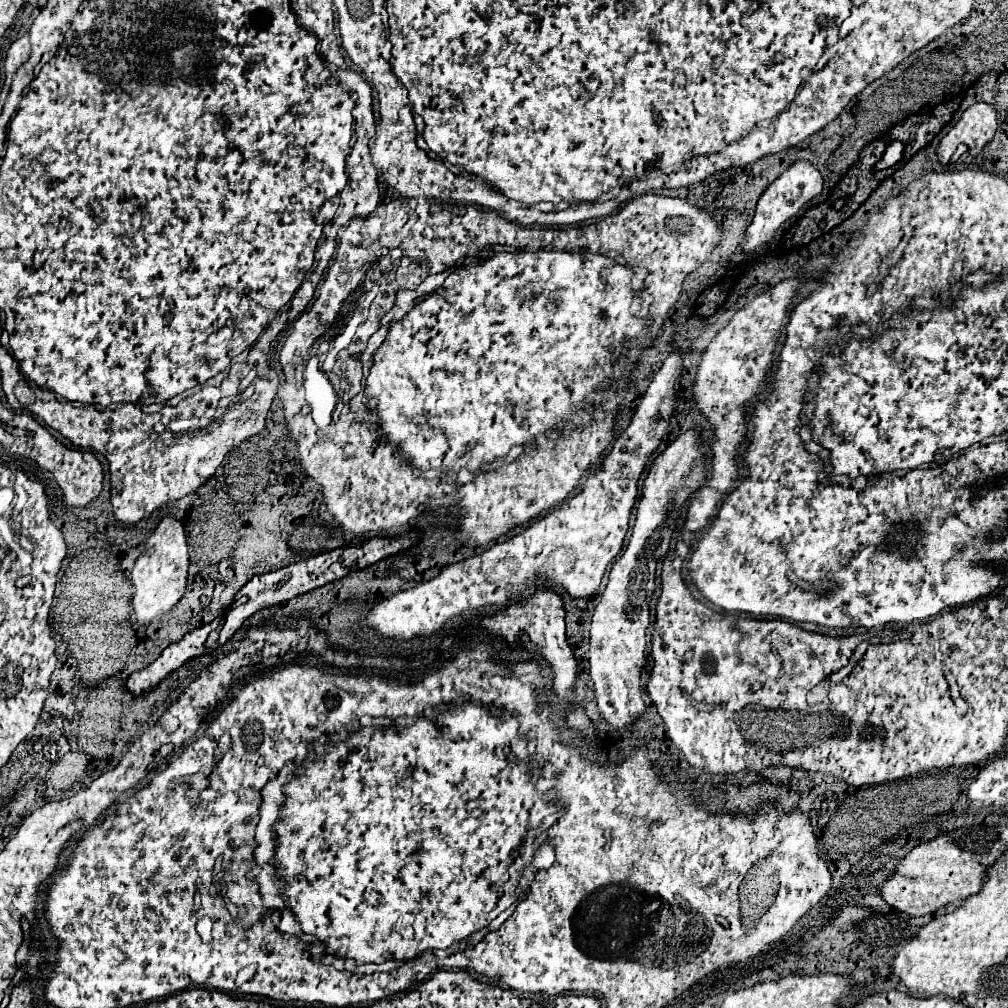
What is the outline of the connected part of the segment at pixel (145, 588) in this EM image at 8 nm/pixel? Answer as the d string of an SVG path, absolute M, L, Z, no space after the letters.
M164 516L158 524L158 528L152 532L152 536L146 540L142 554L136 558L131 576L134 582L134 596L132 598L133 608L137 622L141 625L148 625L166 614L174 604L180 600L180 596L186 590L186 576L188 576L188 548L186 548L186 534L182 524L172 518Z

